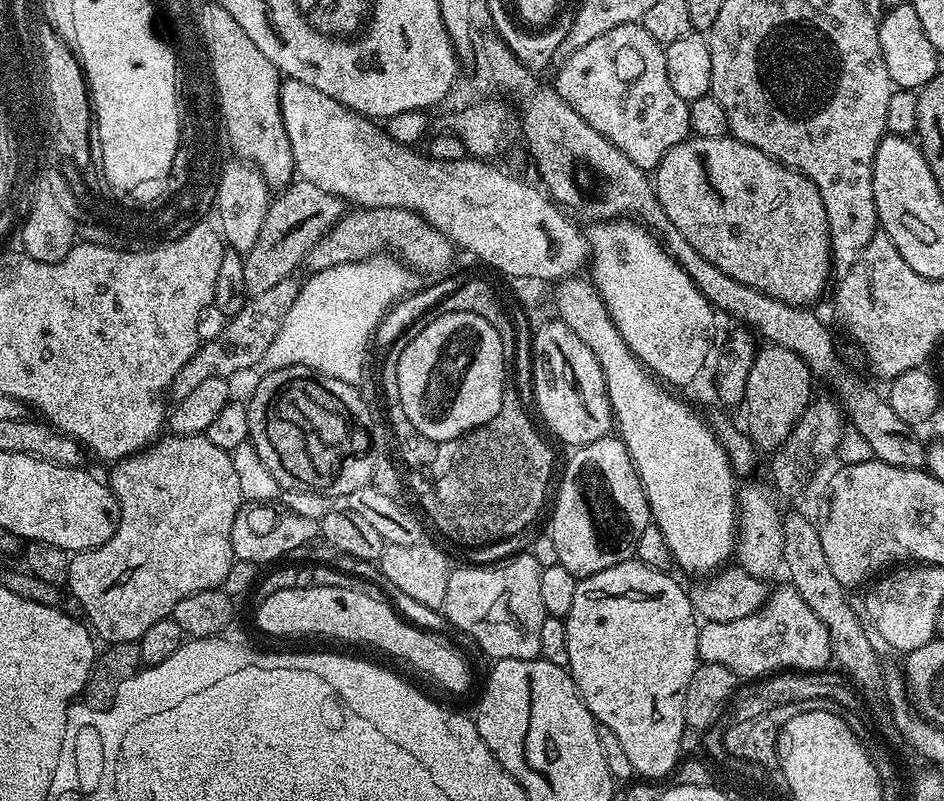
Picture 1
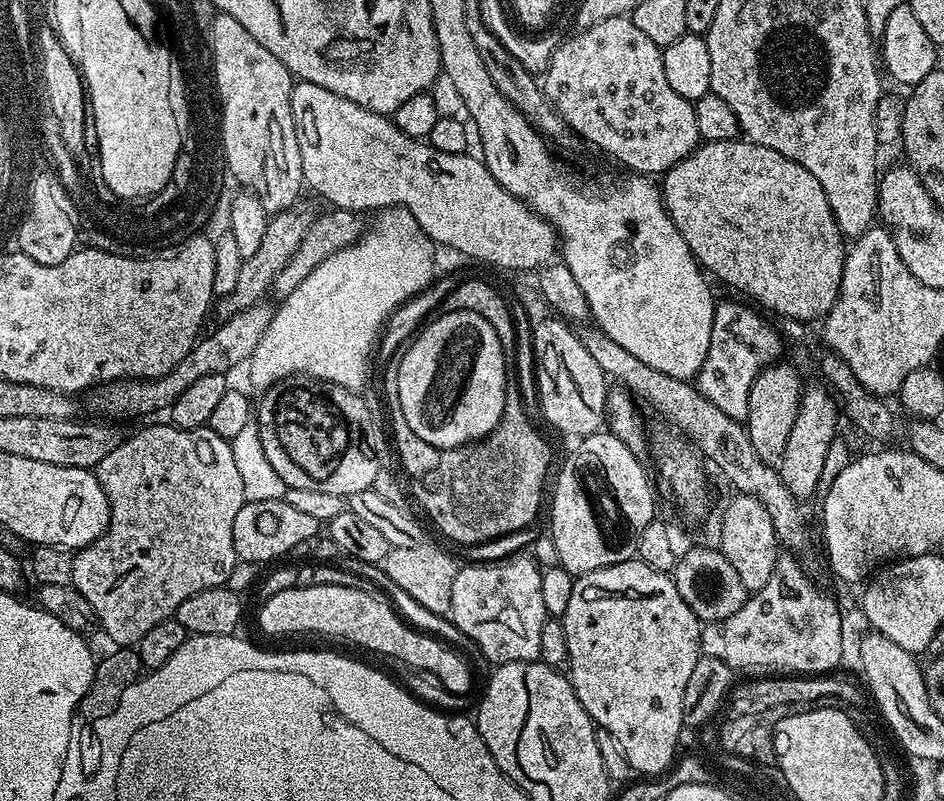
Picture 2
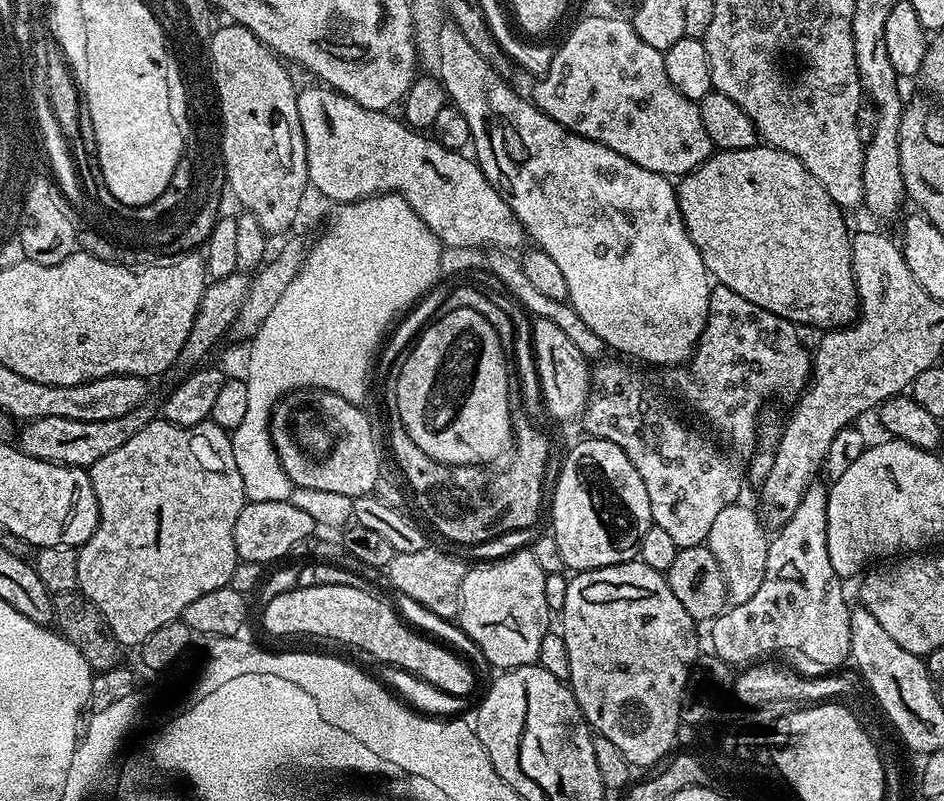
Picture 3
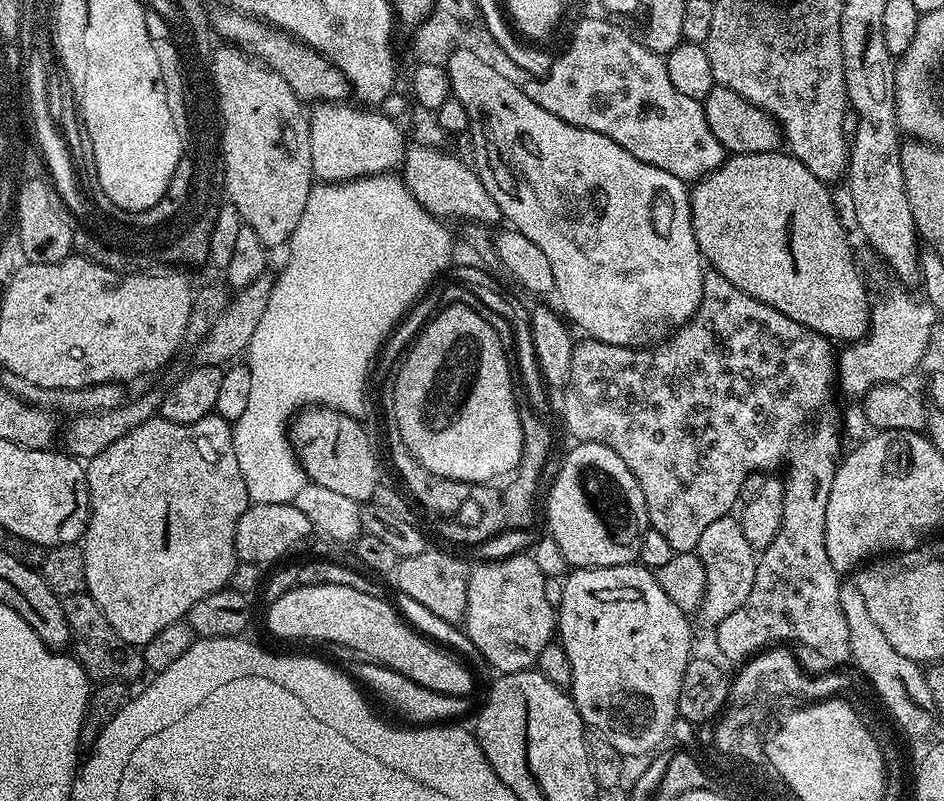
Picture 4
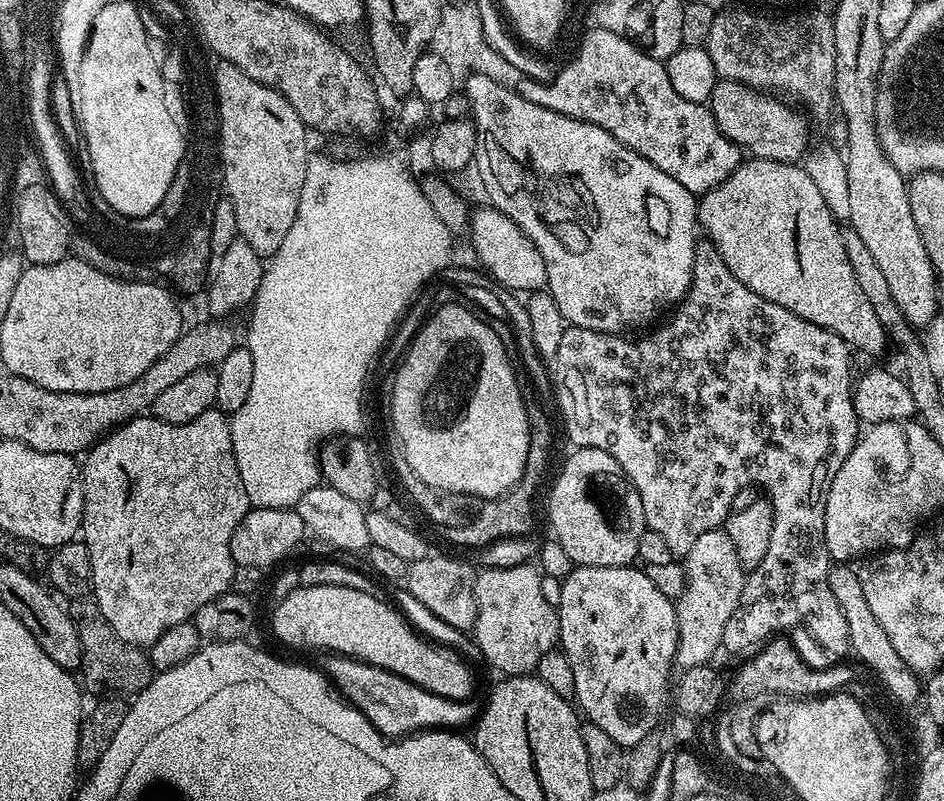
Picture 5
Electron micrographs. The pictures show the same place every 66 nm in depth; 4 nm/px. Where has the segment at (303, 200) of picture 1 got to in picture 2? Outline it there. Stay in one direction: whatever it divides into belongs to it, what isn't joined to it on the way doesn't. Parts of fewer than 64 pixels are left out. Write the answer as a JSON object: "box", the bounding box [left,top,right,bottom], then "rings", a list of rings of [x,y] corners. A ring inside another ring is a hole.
{"box":[214,202,318,321],"rings":[[[297,202],[285,212],[277,212],[271,217],[266,226],[266,235],[262,237],[262,246],[258,246],[255,254],[250,254],[242,262],[242,271],[238,273],[238,283],[230,294],[219,297],[214,304],[214,312],[220,315],[221,321],[230,319],[234,314],[246,310],[250,306],[261,303],[265,299],[264,294],[268,294],[272,287],[272,279],[282,271],[286,262],[290,262],[290,254],[298,250],[298,242],[310,230],[310,226],[316,221],[318,215],[317,209],[312,209],[305,202]]]}

